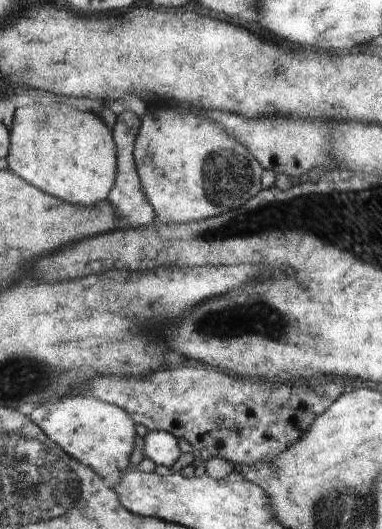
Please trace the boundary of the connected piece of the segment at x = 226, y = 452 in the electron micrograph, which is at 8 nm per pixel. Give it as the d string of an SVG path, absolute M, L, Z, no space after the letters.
M183 366L173 370L157 370L147 378L119 378L117 376L101 376L93 378L75 388L75 395L97 397L127 410L134 415L135 422L143 424L148 431L165 431L176 439L185 438L195 451L206 449L211 457L218 456L232 465L249 465L257 462L271 462L275 456L281 456L289 446L297 442L301 432L331 404L341 396L341 384L325 382L317 386L289 386L287 384L271 384L271 382L253 382L229 378L227 374L201 368L201 366Z

